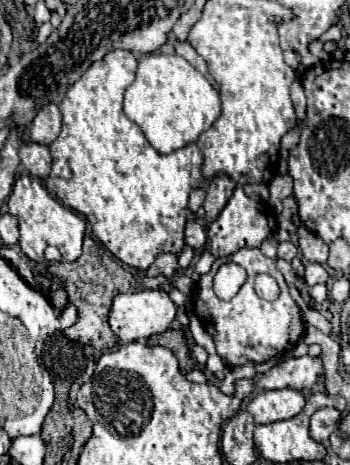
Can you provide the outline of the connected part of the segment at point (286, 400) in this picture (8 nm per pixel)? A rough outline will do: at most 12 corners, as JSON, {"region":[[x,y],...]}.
{"region":[[297,389],[261,391],[247,411],[267,425],[299,415]]}

